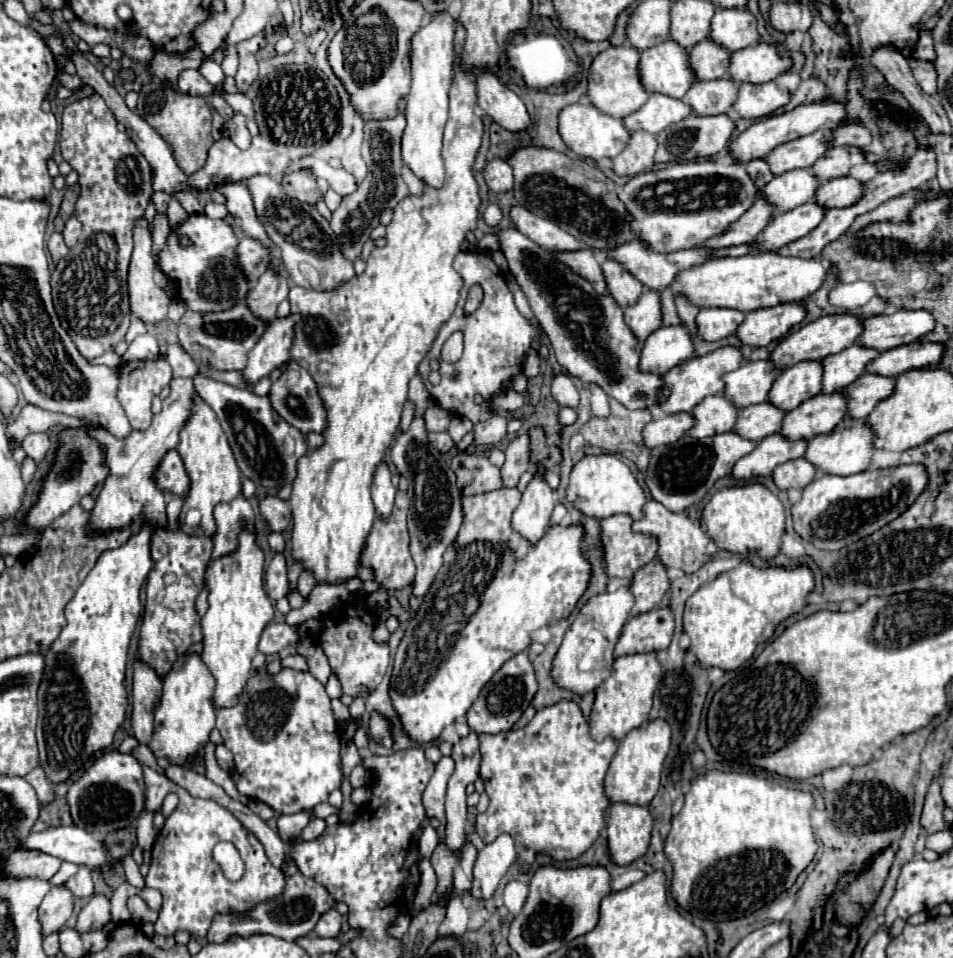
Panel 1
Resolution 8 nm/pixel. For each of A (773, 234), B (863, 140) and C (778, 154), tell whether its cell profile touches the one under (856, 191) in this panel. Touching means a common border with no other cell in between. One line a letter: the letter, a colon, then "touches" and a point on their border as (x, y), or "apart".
A: touches (820, 204)
B: apart
C: apart

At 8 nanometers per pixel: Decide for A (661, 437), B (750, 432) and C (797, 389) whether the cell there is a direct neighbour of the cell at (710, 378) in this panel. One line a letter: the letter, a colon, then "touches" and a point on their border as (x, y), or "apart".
A: touches (679, 411)
B: apart
C: apart

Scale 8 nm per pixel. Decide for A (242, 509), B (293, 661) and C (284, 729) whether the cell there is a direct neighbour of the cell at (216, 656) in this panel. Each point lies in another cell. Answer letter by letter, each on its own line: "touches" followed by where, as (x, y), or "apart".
A: touches (236, 541)
B: apart
C: touches (239, 696)

